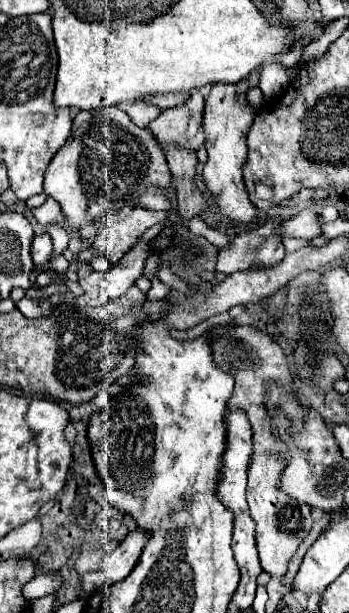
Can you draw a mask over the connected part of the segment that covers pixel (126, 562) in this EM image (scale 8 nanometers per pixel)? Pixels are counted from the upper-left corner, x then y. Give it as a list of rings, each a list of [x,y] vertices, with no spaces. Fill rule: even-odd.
[[[134,529],[110,555],[104,557],[100,569],[104,571],[106,579],[110,579],[110,583],[118,583],[130,575],[142,553],[144,541],[146,541],[144,533],[140,529]]]

